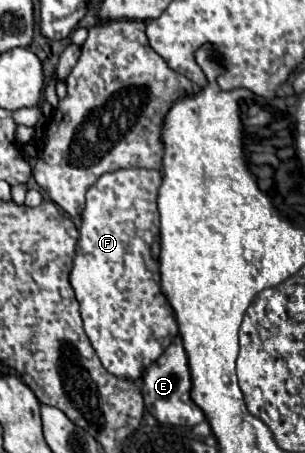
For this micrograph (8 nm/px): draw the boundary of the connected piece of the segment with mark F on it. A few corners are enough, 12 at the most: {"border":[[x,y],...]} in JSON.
{"border":[[159,170],[87,190],[69,282],[107,372],[179,334],[151,244]]}

